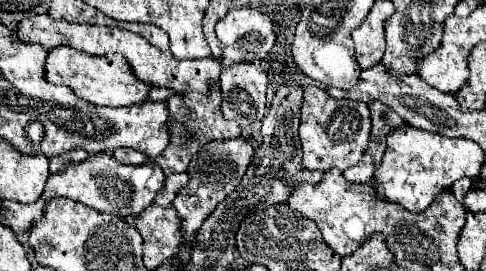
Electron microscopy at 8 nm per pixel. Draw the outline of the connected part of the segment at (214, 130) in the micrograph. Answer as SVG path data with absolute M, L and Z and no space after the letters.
M214 83L214 91L212 97L206 99L206 95L202 93L176 93L172 97L166 99L166 107L168 107L168 131L170 131L170 143L168 147L158 155L158 157L148 157L142 151L134 151L134 149L126 149L126 147L118 147L114 151L110 151L110 155L118 161L118 163L128 163L128 165L140 165L140 163L158 163L164 171L164 175L170 173L180 173L188 169L188 163L192 159L192 155L196 155L206 143L210 141L224 141L224 139L236 139L240 137L240 125L234 121L226 121L220 113L220 91L218 85Z

